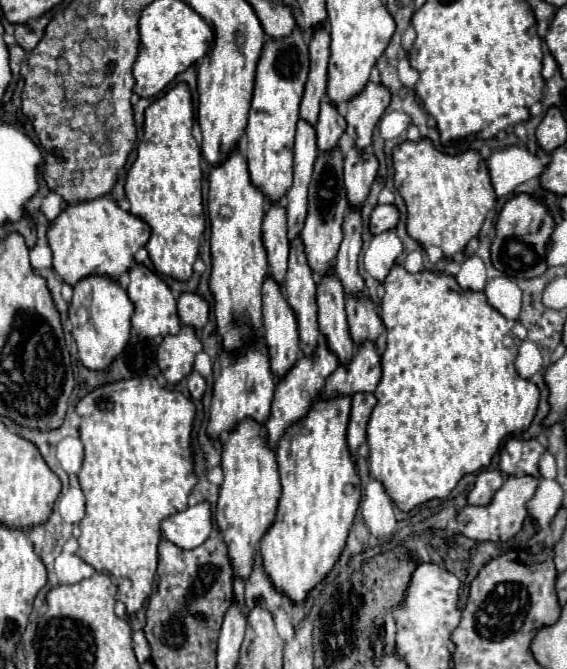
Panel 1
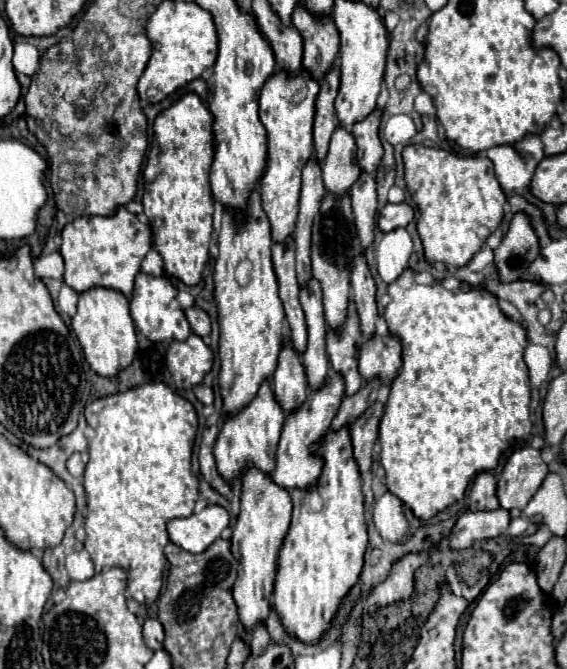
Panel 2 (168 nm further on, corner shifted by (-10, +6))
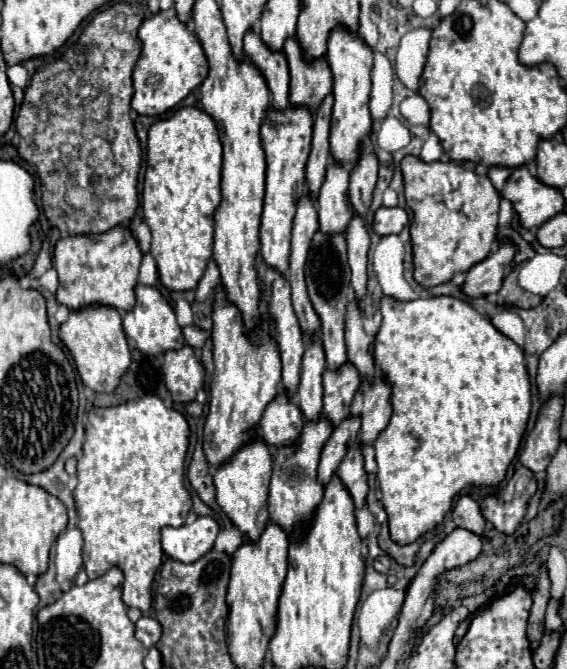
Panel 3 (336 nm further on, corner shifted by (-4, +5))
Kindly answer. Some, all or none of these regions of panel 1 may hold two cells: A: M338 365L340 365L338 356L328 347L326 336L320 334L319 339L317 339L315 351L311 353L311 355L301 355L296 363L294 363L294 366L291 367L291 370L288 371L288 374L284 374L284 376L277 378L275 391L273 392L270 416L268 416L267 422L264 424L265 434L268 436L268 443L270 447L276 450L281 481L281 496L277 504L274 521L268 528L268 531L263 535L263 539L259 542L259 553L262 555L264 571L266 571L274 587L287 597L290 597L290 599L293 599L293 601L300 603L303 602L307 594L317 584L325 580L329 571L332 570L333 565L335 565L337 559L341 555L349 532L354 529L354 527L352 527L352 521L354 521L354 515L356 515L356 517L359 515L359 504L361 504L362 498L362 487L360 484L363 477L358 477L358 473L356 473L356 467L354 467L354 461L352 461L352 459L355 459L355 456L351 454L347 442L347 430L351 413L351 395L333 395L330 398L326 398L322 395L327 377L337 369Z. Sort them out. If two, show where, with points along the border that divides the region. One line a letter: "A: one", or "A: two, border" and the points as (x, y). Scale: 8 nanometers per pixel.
A: two, border (321, 395), (309, 405), (300, 418), (283, 431), (275, 448)

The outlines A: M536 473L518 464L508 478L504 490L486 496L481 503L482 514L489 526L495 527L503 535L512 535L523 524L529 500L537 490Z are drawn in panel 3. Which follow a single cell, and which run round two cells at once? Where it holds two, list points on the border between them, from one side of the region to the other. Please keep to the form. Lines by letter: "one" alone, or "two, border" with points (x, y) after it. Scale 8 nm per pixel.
A: one

